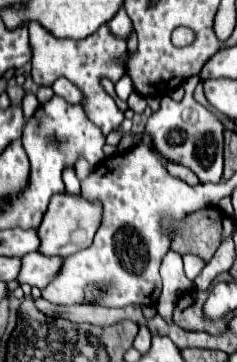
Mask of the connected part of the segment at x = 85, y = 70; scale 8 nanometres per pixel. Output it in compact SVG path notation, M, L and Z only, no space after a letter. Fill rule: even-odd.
M34 22L28 26L28 30L30 30L34 82L38 86L52 86L58 76L68 78L82 92L80 106L84 108L86 118L94 126L98 126L104 136L118 130L124 120L124 112L120 108L116 108L116 102L104 90L102 78L108 78L112 82L118 82L122 78L122 58L124 58L124 50L126 50L126 40L120 36L114 36L110 32L108 24L98 28L98 32L94 32L94 36L88 36L86 40L78 40L78 42L54 38L50 32L46 32L42 26L38 26Z

